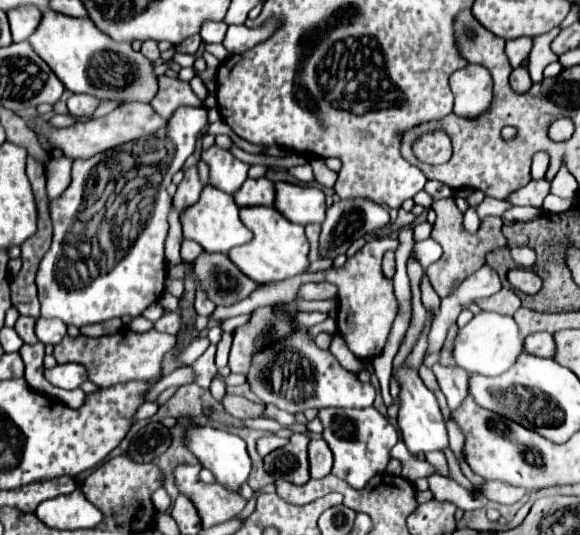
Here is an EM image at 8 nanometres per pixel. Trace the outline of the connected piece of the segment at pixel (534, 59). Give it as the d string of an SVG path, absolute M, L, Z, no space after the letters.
M553 28L551 32L539 34L539 36L533 38L533 48L531 48L531 54L529 54L529 64L527 64L527 70L529 70L533 82L541 82L541 80L543 80L543 70L545 70L545 66L557 60L557 56L551 52L549 44L551 44L551 40L553 40L559 32L561 32L561 28Z

